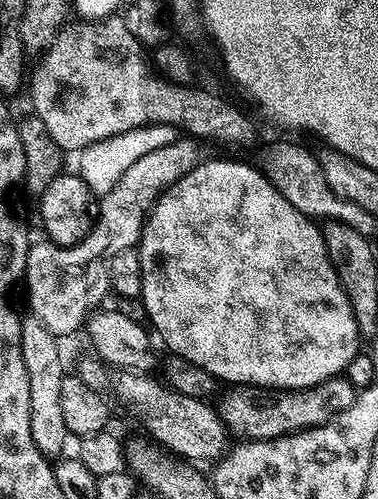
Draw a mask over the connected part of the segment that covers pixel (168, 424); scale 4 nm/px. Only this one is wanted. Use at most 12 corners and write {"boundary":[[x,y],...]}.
{"boundary":[[144,372],[114,394],[162,448],[190,462],[226,451],[212,403]]}

